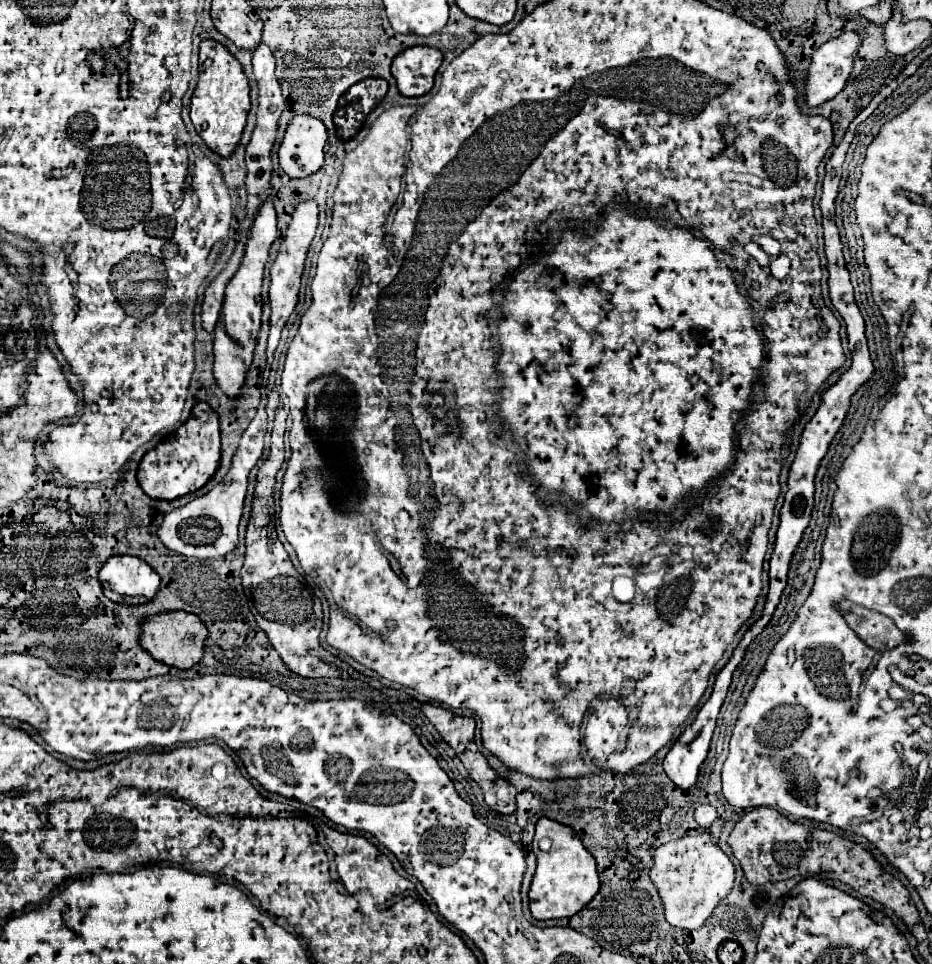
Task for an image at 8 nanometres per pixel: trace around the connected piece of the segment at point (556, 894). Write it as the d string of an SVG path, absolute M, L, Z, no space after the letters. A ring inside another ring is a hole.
M540 818L536 824L534 840L538 842L544 836L552 840L552 848L550 852L542 852L538 848L534 850L534 854L538 856L538 868L530 886L530 912L536 920L570 918L598 894L600 884L598 884L596 860L584 848L580 836L570 826L564 826L550 818Z

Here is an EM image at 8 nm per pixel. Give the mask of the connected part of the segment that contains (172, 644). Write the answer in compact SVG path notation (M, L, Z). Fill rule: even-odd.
M166 612L166 614L158 614L154 618L148 618L142 624L140 644L156 660L160 660L160 662L164 662L168 666L188 670L188 668L196 666L202 660L206 638L208 638L208 628L196 614L190 614L190 612Z

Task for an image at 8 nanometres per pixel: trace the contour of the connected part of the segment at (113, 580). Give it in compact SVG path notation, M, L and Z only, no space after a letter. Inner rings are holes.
M112 556L100 570L100 582L110 600L138 606L156 596L162 578L152 566L136 556Z

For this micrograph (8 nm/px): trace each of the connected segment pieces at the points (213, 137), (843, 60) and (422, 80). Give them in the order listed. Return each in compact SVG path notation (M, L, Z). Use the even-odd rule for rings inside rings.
M204 40L200 44L200 80L192 94L190 120L206 142L206 146L222 158L230 158L242 138L246 116L250 112L250 96L248 96L248 80L242 72L240 62L218 42ZM204 60L212 60L210 68L204 68Z
M846 32L828 40L814 52L806 84L808 106L820 106L844 90L850 80L858 48L860 34Z
M412 46L400 52L392 62L392 76L404 96L422 96L430 92L434 74L440 68L442 52L430 46Z

